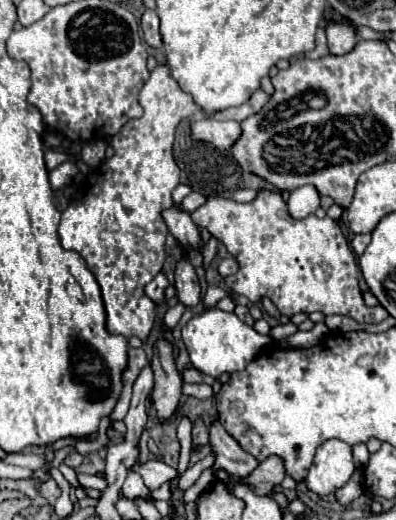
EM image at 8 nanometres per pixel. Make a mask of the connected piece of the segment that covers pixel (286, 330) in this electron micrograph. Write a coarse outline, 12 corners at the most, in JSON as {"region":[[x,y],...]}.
{"region":[[277,324],[269,330],[273,340],[289,338],[297,332],[295,324]]}

